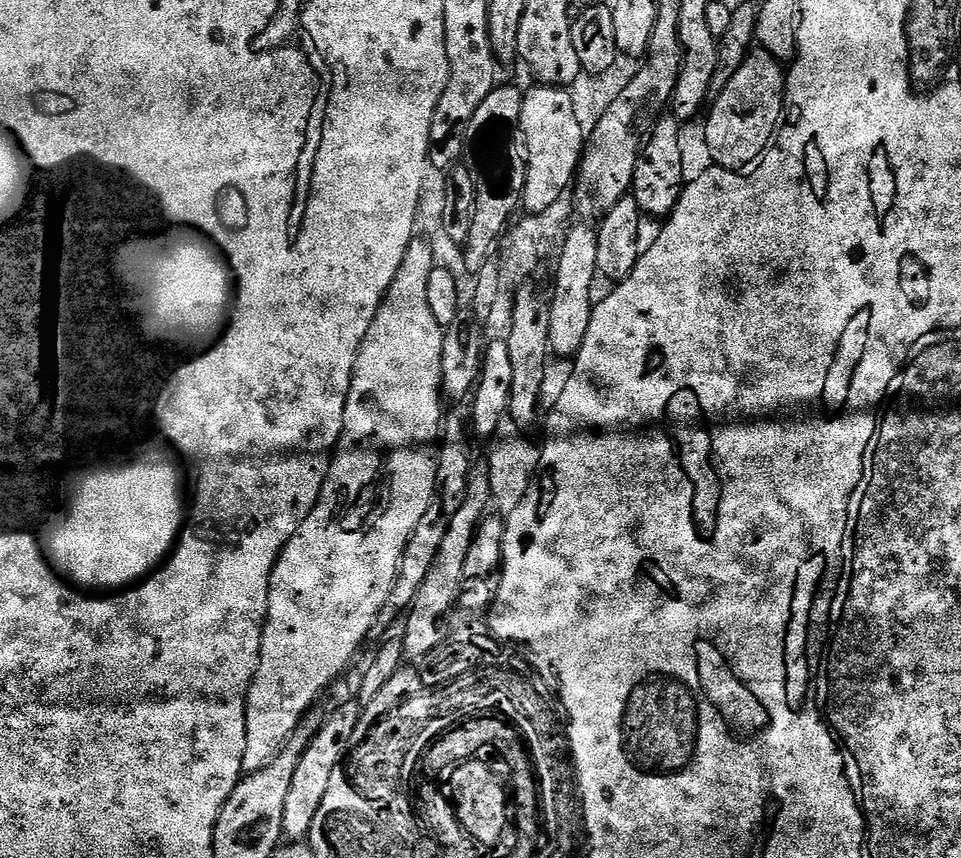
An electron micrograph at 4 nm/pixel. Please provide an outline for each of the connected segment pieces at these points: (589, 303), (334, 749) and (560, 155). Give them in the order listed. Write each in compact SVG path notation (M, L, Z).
M573 223L568 229L568 236L559 245L560 261L556 264L556 285L550 291L550 349L560 356L575 357L579 352L582 342L586 338L586 330L590 330L590 318L594 307L592 296L592 283L598 280L596 267L598 266L598 238L597 229L588 224Z
M340 704L333 710L332 716L330 712L330 715L324 721L324 725L310 742L310 746L302 754L302 758L298 762L298 770L294 770L294 782L290 782L290 791L286 794L286 810L282 814L284 836L287 839L290 838L289 841L307 841L311 837L313 828L317 827L314 822L314 814L318 814L318 806L322 806L322 798L326 798L326 789L330 786L330 778L334 778L334 770L338 770L338 766L344 761L344 757L352 749L352 739L356 737L362 711L361 705L356 704Z
M535 86L524 92L522 102L522 130L524 139L528 141L528 173L522 208L525 213L533 214L550 210L562 193L573 187L578 176L580 157L584 155L586 147L586 129L578 122L578 114L574 112L572 93L564 86Z

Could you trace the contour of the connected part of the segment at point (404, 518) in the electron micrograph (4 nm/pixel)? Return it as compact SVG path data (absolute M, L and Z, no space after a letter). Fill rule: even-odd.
M414 238L410 242L410 246L406 250L406 258L402 260L402 266L398 270L398 274L394 278L394 282L390 286L390 290L384 295L384 301L382 306L378 310L378 314L374 318L374 322L370 326L370 334L366 334L366 338L362 344L362 350L358 354L358 362L354 368L354 374L352 375L352 385L350 386L350 394L346 400L346 414L344 415L344 429L340 435L340 442L334 449L334 455L332 458L332 465L330 470L326 474L326 482L322 486L320 491L320 497L318 502L314 506L314 510L310 510L310 514L306 518L306 522L302 522L302 526L298 526L298 530L294 534L294 538L290 538L290 542L286 542L284 549L280 551L280 557L278 562L274 566L272 571L272 577L270 578L270 598L268 599L268 616L264 620L264 633L262 634L262 650L260 651L260 665L258 670L254 674L254 682L250 686L248 691L248 701L246 702L246 754L244 755L244 770L245 773L257 772L262 770L274 759L279 752L288 745L288 740L294 734L296 727L302 722L302 718L307 712L313 711L316 699L343 674L348 668L348 663L356 656L356 651L364 644L364 639L369 639L372 636L372 627L376 625L376 619L378 614L382 610L382 606L386 606L386 598L390 598L390 590L394 590L394 582L396 581L396 575L400 570L400 560L404 557L404 551L406 550L410 538L414 534L414 530L418 530L418 522L422 522L422 514L426 514L426 510L430 510L430 502L436 497L438 478L438 445L442 440L442 425L445 423L446 407L445 401L442 399L442 348L444 342L444 329L441 328L438 318L434 318L434 310L430 310L430 274L436 268L434 262L433 245L424 238Z

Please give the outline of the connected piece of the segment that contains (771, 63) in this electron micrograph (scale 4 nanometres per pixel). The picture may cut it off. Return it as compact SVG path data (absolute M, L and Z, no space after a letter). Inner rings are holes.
M763 50L749 52L738 74L734 74L720 95L711 101L708 120L703 121L714 165L744 170L767 153L782 124L785 83L786 68L781 61Z

